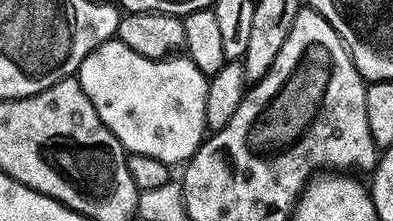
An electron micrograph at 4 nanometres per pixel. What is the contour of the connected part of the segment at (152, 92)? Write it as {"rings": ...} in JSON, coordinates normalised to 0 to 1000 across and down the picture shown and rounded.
{"rings":[[[303,172],[272,181],[260,208],[249,208],[204,285],[198,357],[209,407],[229,443],[229,462],[239,480],[239,498],[249,498],[249,534],[260,534],[260,552],[290,602],[300,624],[300,643],[310,643],[310,661],[328,692],[349,688],[351,697],[382,697],[382,715],[402,715],[412,733],[422,733],[433,751],[458,751],[489,719],[494,692],[509,674],[511,652],[524,629],[524,566],[519,557],[519,520],[524,516],[524,407],[529,403],[532,348],[517,344],[504,317],[504,299],[494,299],[494,281],[476,262],[420,262],[415,271],[374,271],[361,262],[361,244],[351,244],[341,226],[331,226],[331,208],[321,208]]]}

